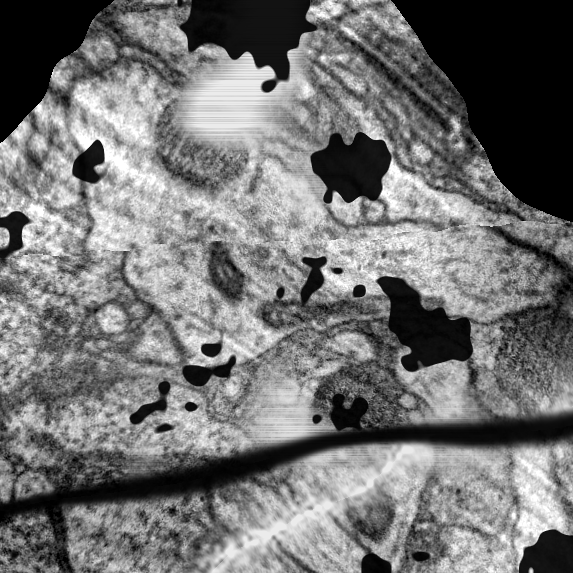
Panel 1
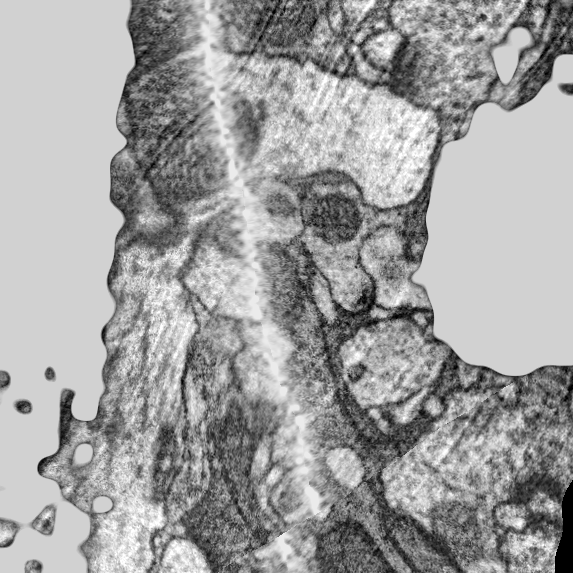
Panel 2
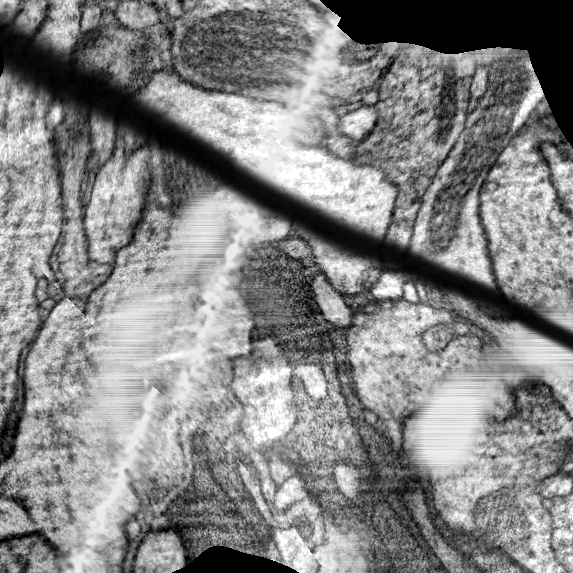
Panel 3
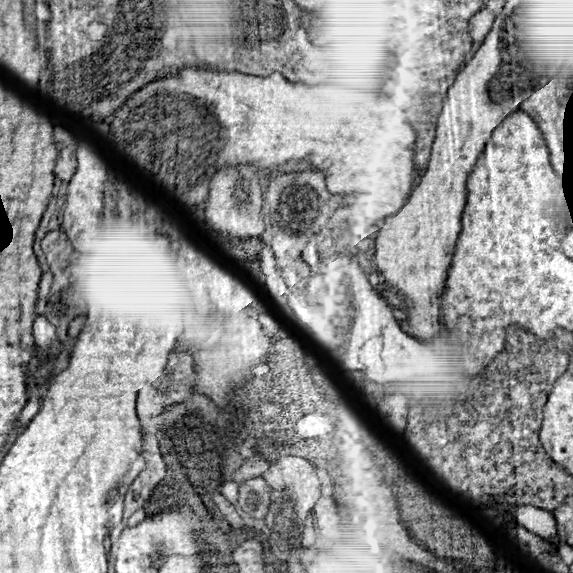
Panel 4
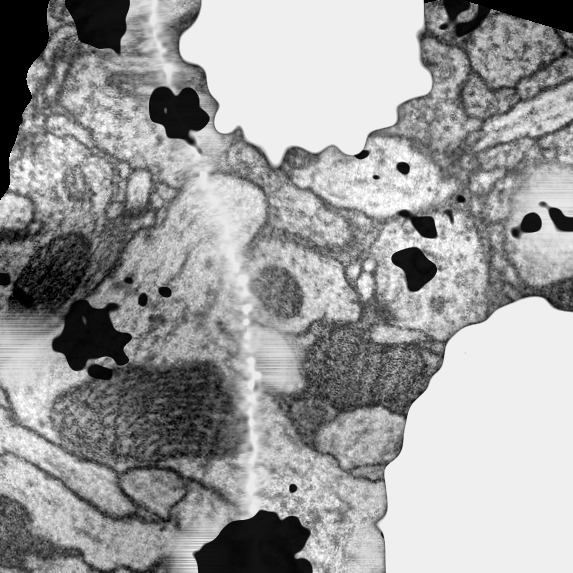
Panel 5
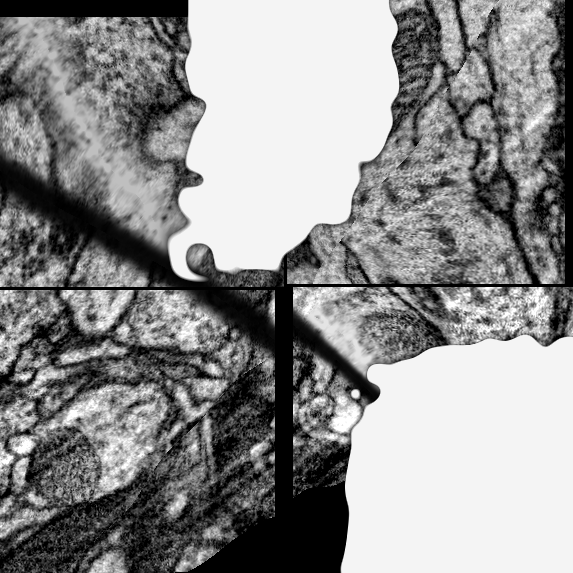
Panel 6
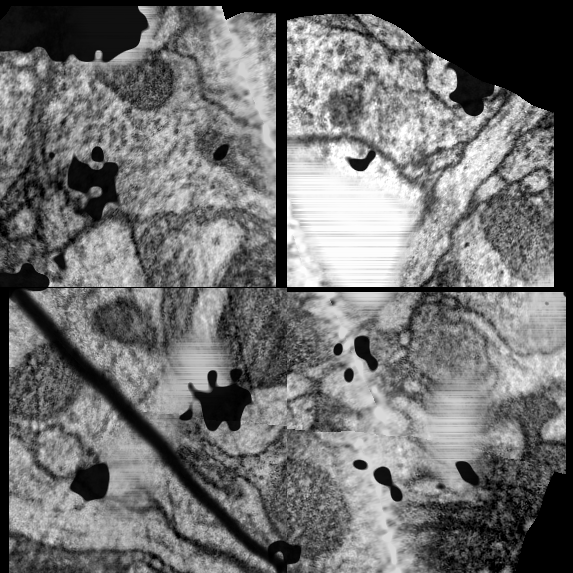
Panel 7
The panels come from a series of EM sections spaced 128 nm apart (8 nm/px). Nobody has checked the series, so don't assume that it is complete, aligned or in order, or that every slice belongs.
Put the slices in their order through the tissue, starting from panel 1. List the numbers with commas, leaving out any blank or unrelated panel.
1, 7, 6, 5, 3, 2, 4

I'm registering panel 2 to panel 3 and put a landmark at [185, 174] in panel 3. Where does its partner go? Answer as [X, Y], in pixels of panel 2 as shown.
[169, 183]

